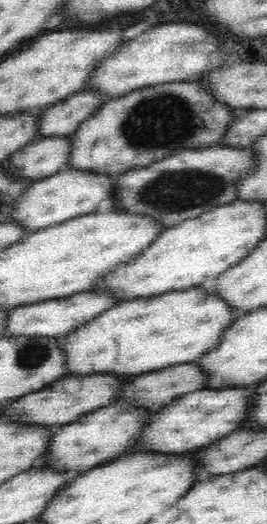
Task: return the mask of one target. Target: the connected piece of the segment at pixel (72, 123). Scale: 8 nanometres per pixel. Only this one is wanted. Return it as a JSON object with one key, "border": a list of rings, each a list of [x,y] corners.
{"border":[[[84,90],[39,111],[38,136],[70,137],[76,128],[84,122],[92,112],[96,112],[107,100],[98,91]]]}

